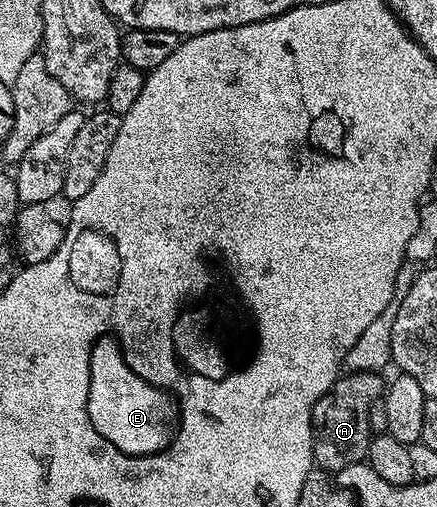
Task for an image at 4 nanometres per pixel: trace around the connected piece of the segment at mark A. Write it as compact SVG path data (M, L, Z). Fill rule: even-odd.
M380 372L354 373L352 376L342 375L323 395L323 399L319 399L319 403L315 403L315 411L313 412L313 459L316 468L326 469L331 475L339 475L343 471L343 467L362 464L368 458L369 438L371 436L369 427L371 407L376 401L382 400L387 388L386 378L383 379L381 376Z

